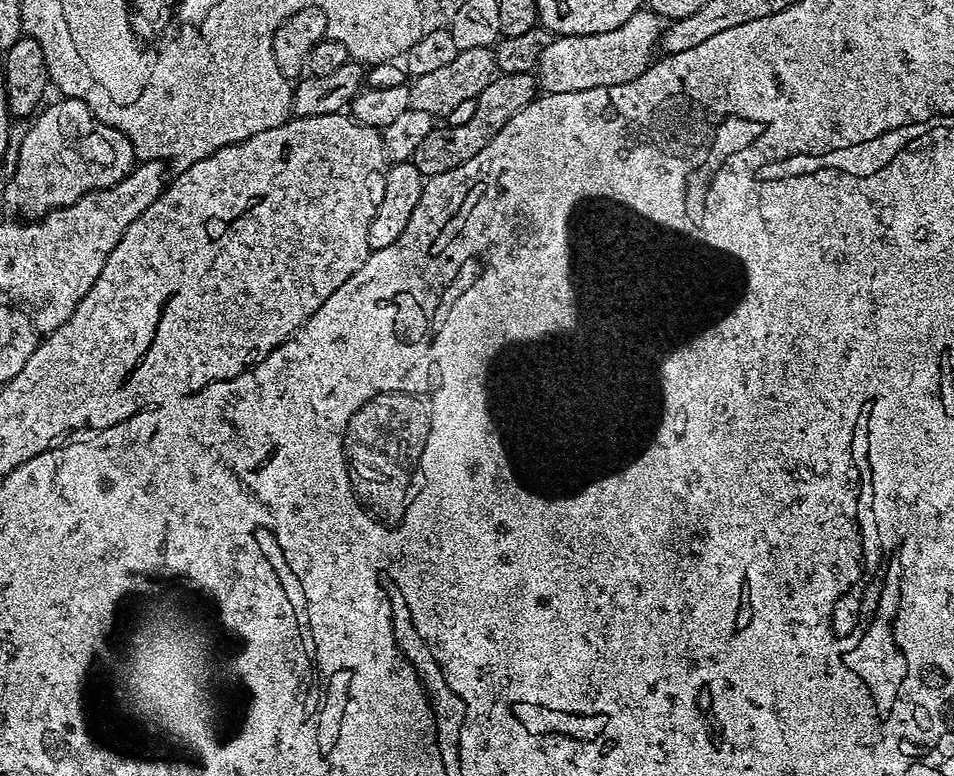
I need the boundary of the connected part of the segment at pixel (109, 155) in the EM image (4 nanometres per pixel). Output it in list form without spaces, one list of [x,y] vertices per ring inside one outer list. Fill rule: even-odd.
[[[60,98],[57,101],[57,104],[50,105],[49,103],[29,123],[33,124],[29,126],[28,133],[20,140],[16,169],[13,170],[12,177],[9,178],[8,185],[4,188],[4,204],[12,211],[9,213],[28,222],[35,222],[41,216],[47,216],[55,208],[70,206],[88,192],[109,188],[122,182],[132,173],[138,163],[130,138],[126,138],[122,130],[114,130],[114,126],[106,126],[106,122],[99,120],[90,110],[90,106],[86,106],[86,102],[67,98]]]

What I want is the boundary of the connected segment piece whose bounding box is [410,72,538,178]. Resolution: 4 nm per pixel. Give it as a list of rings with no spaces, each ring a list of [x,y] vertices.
[[[532,72],[522,74],[497,74],[482,90],[482,94],[476,99],[476,109],[467,122],[462,122],[462,126],[440,126],[433,127],[430,134],[426,134],[425,140],[414,150],[411,163],[418,166],[418,170],[425,176],[437,176],[446,174],[446,170],[454,170],[454,166],[462,166],[462,162],[470,162],[518,110],[522,110],[531,100],[535,100],[538,95],[538,81]]]

